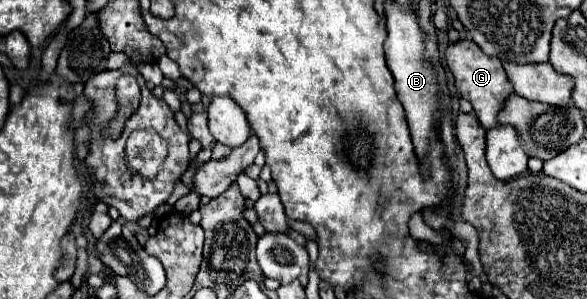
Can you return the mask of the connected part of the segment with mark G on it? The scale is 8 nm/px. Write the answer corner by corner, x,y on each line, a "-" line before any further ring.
462,39
458,43
448,45
446,63
448,63
448,67
450,67
452,75
454,75
458,93
472,103
474,113
476,113
478,121
482,123
482,127
484,129
498,127
498,113
500,113
504,101
508,99
508,95
514,93
506,73
502,69
500,59
492,57
492,55
486,55
482,49
478,49
478,45
474,45
474,41

